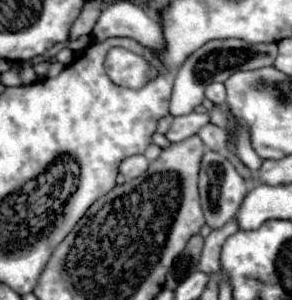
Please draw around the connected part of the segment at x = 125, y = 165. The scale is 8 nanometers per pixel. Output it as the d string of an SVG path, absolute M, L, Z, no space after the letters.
M132 155L132 157L128 157L128 159L122 161L120 173L122 173L126 179L134 179L134 177L142 175L148 165L150 165L150 161L148 161L144 155Z

